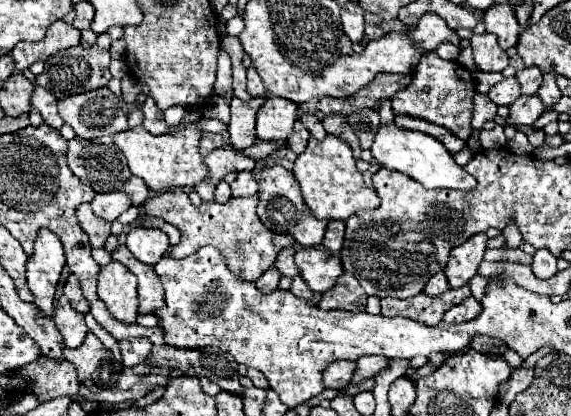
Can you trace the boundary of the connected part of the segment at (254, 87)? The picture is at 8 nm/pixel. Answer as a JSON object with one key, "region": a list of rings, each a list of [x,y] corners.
{"region":[[[253,67],[247,71],[247,91],[251,97],[261,97],[267,93],[261,83],[261,77],[257,75],[257,71],[253,71]]]}

